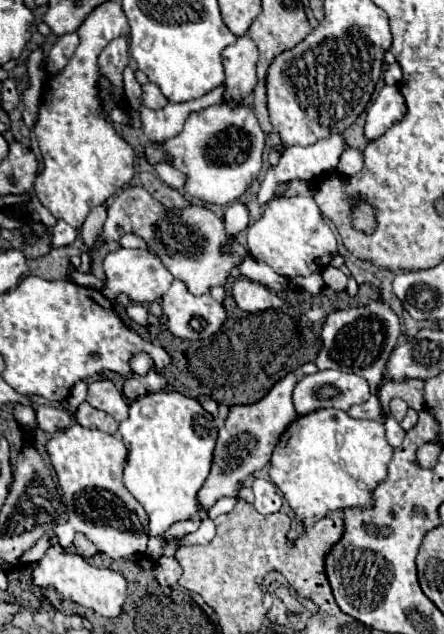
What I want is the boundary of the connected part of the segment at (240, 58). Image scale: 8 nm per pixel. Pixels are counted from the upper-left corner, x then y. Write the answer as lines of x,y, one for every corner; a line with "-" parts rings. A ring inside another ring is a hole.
248,35
238,37
234,45
228,45
222,51
222,65
226,73
224,97
228,103
240,103
240,99
256,87
256,63
258,49

